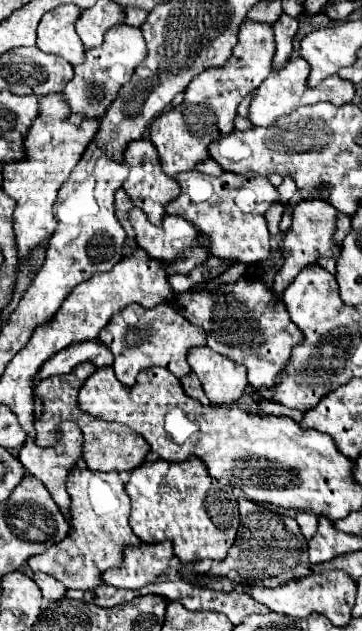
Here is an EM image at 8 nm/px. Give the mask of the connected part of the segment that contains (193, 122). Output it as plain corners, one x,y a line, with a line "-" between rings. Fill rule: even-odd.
245,21
239,29
239,41
233,47
233,55
223,67
213,67
199,73
189,87
185,89
185,99
181,105
161,113
151,123
151,143
159,153
159,161
163,171
169,177
177,177
183,171
197,169
197,165
205,159
207,147
213,139
229,135
235,129
237,107
245,95
255,91
263,79
271,73
271,59
275,55
273,27
265,23

